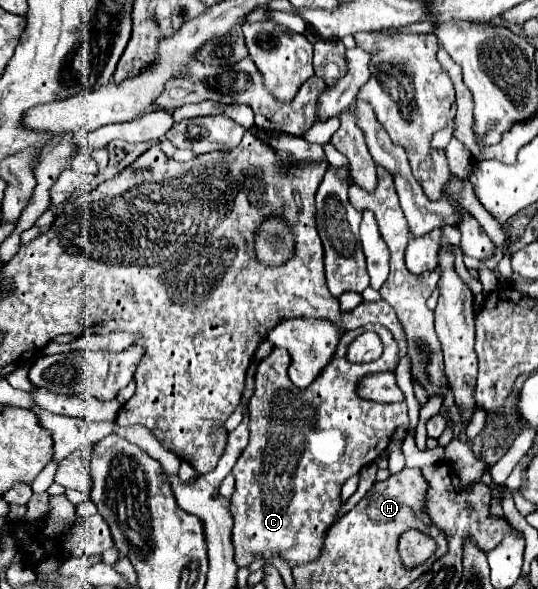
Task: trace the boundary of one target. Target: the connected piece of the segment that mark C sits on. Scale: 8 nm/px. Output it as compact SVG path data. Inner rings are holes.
M364 325L346 333L340 343L338 351L330 365L324 367L320 377L306 387L298 389L288 379L288 365L290 355L284 349L274 349L270 357L260 361L256 371L256 393L248 407L248 431L250 441L244 453L236 461L236 491L230 499L230 513L234 519L232 529L232 543L234 547L234 561L238 567L250 565L256 557L270 557L270 551L280 551L290 567L314 561L326 537L326 529L334 523L336 511L340 509L340 487L352 475L356 475L366 463L372 463L384 449L388 447L394 431L398 427L408 429L408 411L406 403L372 403L364 401L356 395L356 385L364 375L388 371L398 361L398 347L392 339L392 333L382 325ZM364 331L376 331L384 343L384 353L380 359L370 363L350 363L346 359L346 351L350 343ZM310 441L326 441L324 447L314 453L310 449Z

